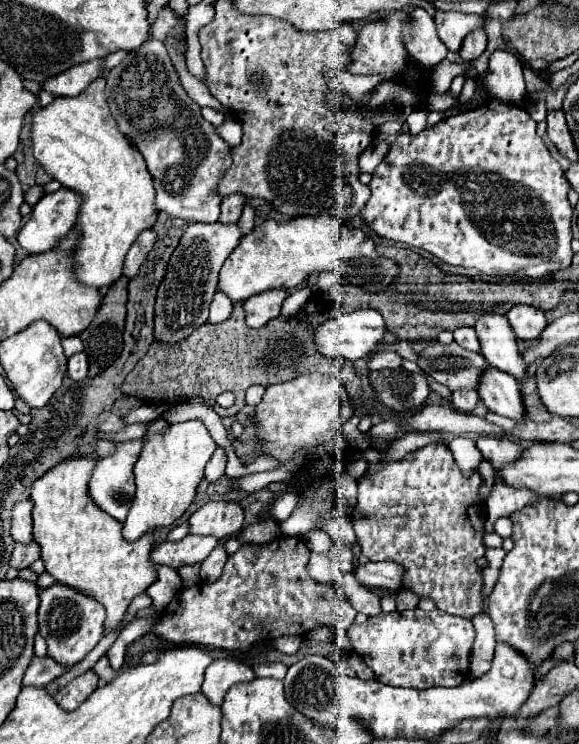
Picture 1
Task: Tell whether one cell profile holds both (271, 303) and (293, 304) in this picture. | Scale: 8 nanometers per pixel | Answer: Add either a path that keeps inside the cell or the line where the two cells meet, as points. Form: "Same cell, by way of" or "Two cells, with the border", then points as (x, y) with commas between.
Two cells, with the border (279, 318), (283, 301), (285, 301), (285, 299), (288, 297), (289, 291)

